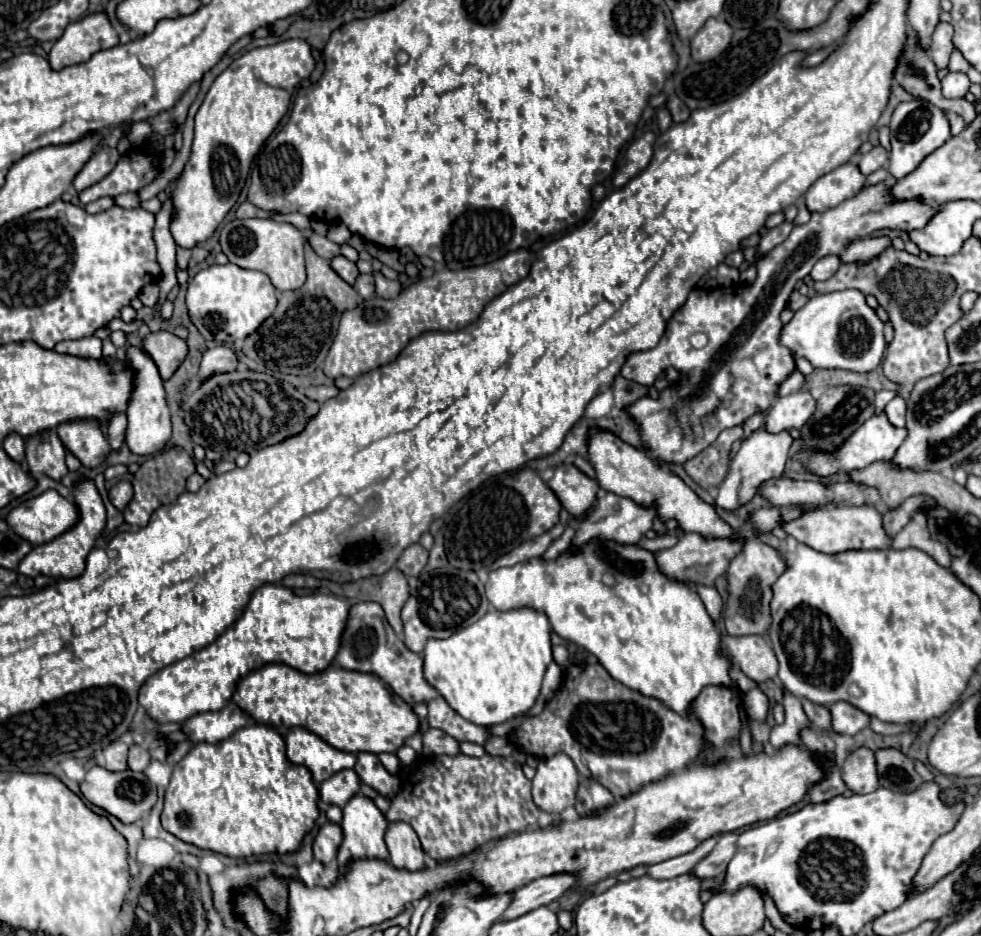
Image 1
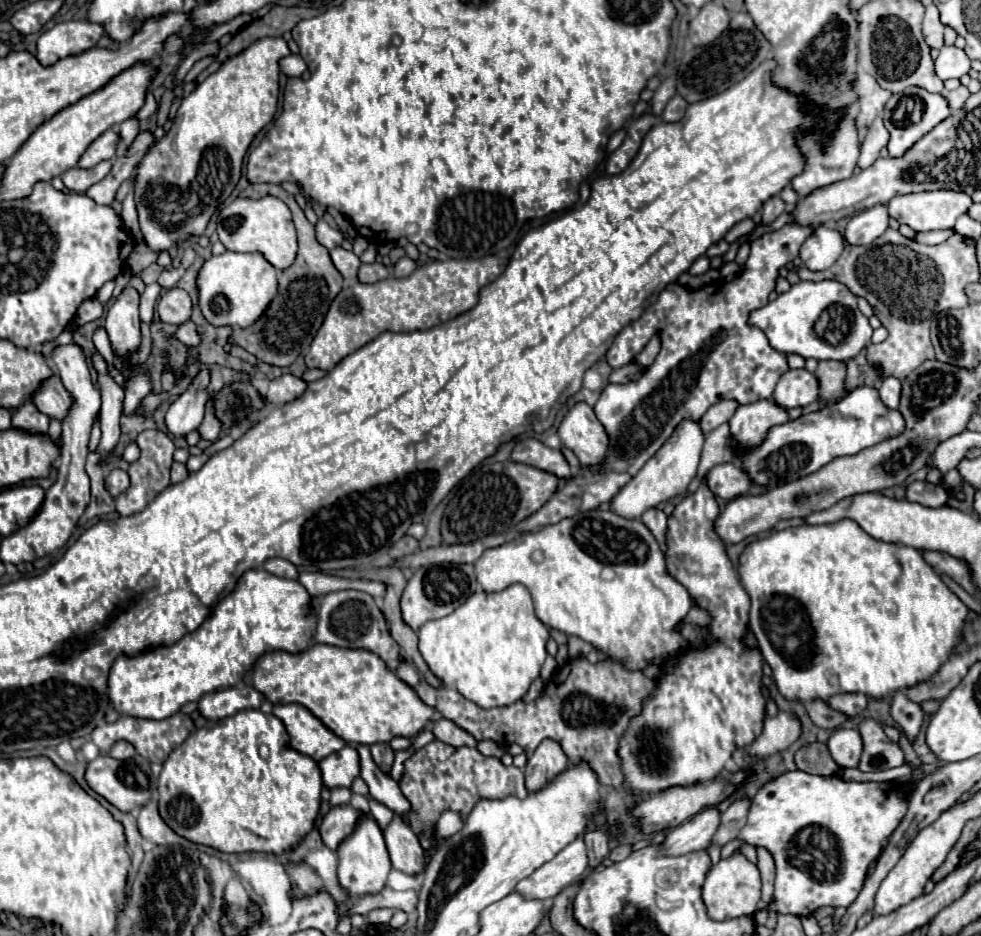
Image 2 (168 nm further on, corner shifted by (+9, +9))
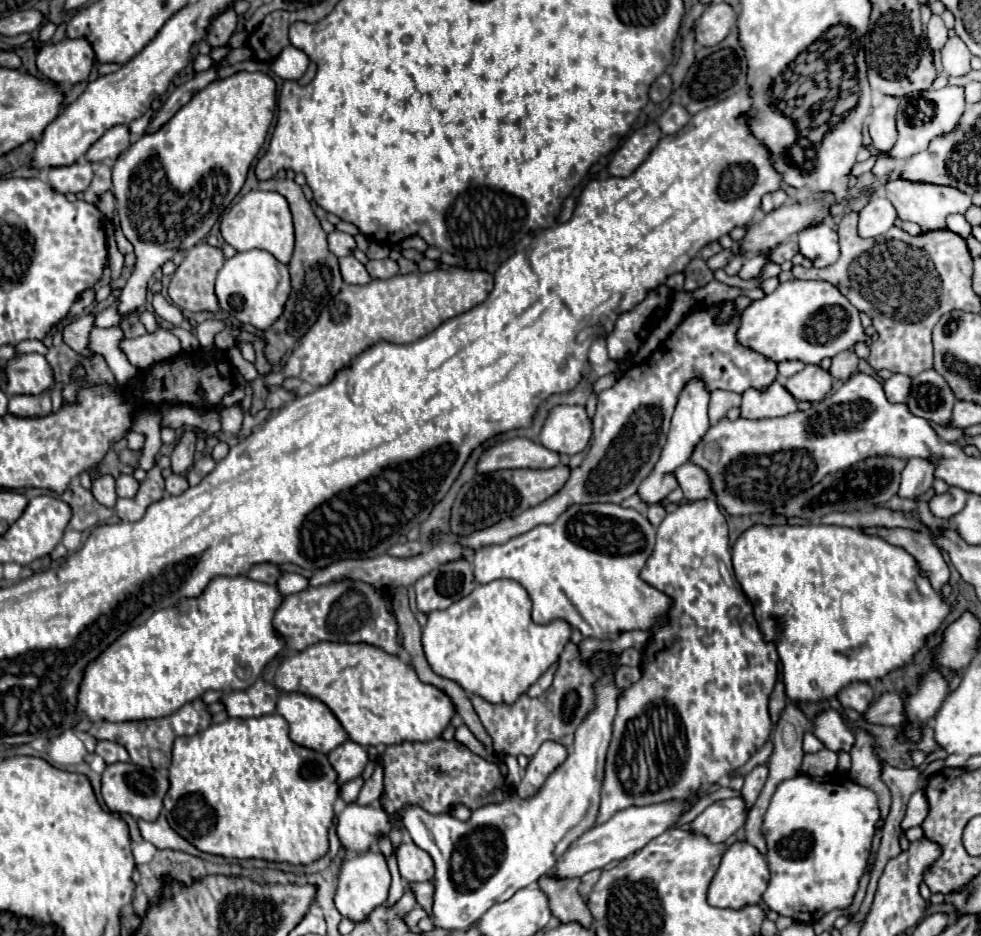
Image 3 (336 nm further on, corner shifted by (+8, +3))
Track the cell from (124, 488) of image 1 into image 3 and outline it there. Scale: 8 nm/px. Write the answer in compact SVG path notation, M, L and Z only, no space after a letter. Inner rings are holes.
M120 475L116 479L116 493L118 497L134 497L140 483L134 479L134 475Z

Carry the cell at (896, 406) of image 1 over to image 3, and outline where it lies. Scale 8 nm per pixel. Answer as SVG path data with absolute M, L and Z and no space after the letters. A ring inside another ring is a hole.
M894 373L884 383L884 391L886 391L888 401L892 401L892 403L904 403L908 399L908 395L910 395L910 383L912 383L912 379L908 375Z

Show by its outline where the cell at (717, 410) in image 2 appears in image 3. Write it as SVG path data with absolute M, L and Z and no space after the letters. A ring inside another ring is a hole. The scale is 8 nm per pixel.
M712 391L712 399L710 399L710 423L716 423L718 419L722 419L730 407L738 407L742 401L740 393L734 391Z

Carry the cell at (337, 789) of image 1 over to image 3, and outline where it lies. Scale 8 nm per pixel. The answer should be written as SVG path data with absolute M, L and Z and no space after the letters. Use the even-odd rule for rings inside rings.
M352 739L344 741L340 747L330 751L328 757L330 757L332 767L338 773L338 783L344 783L344 781L360 777L364 767L366 767L366 763L368 763L366 749L360 743L352 741Z

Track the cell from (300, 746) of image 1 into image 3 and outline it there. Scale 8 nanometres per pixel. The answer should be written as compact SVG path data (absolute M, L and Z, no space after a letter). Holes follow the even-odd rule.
M280 693L278 705L276 705L276 713L280 713L288 725L290 725L290 739L302 747L320 751L320 753L330 753L332 749L336 749L338 745L342 745L348 739L348 733L344 731L344 727L340 727L340 721L336 719L336 715L332 715L332 711L318 699L308 697L304 693Z

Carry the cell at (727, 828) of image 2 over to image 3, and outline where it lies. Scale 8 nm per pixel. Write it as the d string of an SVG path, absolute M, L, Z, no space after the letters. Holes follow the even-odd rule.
M760 765L760 767L754 767L746 777L744 777L744 787L740 791L740 795L744 797L746 801L746 807L752 807L754 801L758 799L764 783L766 783L766 777L768 777L768 765Z

